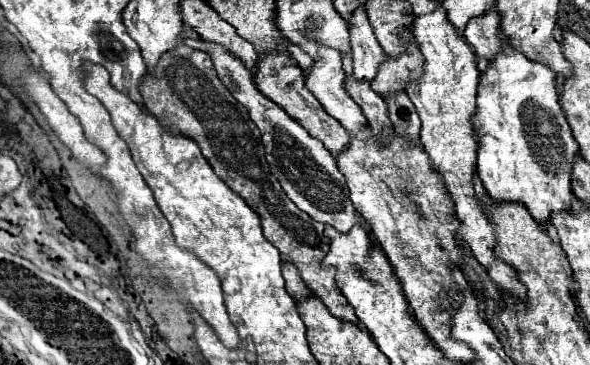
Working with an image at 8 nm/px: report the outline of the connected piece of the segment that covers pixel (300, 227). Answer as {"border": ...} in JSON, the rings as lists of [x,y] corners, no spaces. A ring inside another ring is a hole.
{"border":[[[184,44],[178,46],[174,54],[162,56],[162,62],[154,66],[154,74],[144,74],[140,82],[140,94],[144,98],[144,106],[162,122],[166,122],[172,132],[194,138],[214,172],[236,194],[246,198],[252,210],[258,210],[264,236],[278,248],[286,262],[298,268],[312,294],[316,294],[334,316],[358,324],[354,308],[334,282],[332,270],[320,268],[320,260],[328,254],[330,246],[330,240],[324,236],[324,224],[314,222],[308,214],[302,214],[302,210],[298,210],[294,202],[286,198],[280,182],[266,166],[258,128],[254,122],[250,122],[250,116],[242,104],[234,100],[234,96],[220,82],[210,56]]]}

